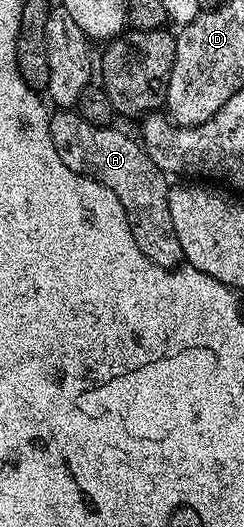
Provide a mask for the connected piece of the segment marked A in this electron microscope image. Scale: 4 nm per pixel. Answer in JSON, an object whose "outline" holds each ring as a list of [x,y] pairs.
{"outline":[[[63,108],[55,113],[50,115],[50,120],[51,139],[53,148],[57,148],[57,156],[61,156],[63,163],[73,172],[85,174],[115,193],[117,200],[121,200],[121,208],[125,208],[127,223],[133,232],[133,240],[137,240],[137,248],[141,248],[141,252],[149,256],[149,260],[153,260],[155,266],[178,267],[183,262],[183,253],[181,252],[181,240],[177,240],[177,232],[173,232],[173,216],[169,216],[168,175],[159,170],[157,164],[153,164],[146,149],[136,139],[135,143],[129,135],[122,134],[121,131],[111,126],[89,124],[71,108]]]}

